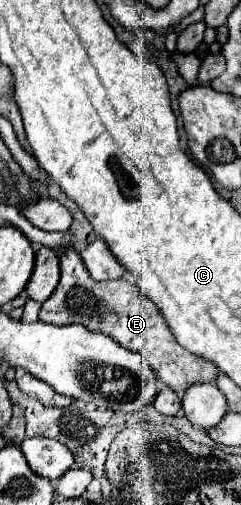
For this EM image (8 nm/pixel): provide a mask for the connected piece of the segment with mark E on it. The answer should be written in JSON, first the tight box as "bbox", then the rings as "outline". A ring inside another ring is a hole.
{"bbox":[39,246,217,396],"outline":[[[71,246],[61,252],[59,266],[61,266],[61,278],[59,278],[57,290],[41,306],[41,312],[39,312],[41,322],[61,324],[61,326],[83,324],[91,332],[107,334],[123,348],[129,348],[141,354],[143,360],[157,372],[159,380],[167,384],[171,390],[175,390],[179,396],[183,396],[185,390],[193,384],[215,382],[217,368],[211,362],[179,346],[177,340],[173,338],[173,332],[169,330],[169,324],[165,322],[165,318],[161,318],[161,310],[157,310],[157,306],[153,306],[149,298],[143,298],[137,286],[129,288],[127,278],[95,282],[85,270],[81,256]]]}

